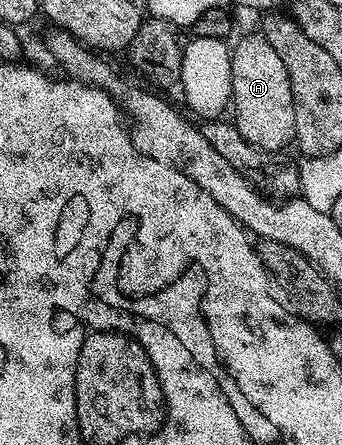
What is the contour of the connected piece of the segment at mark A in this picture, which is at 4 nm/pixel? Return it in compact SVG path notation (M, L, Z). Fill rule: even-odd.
M260 34L245 36L231 48L231 86L233 87L233 98L231 101L232 123L236 124L239 134L251 142L251 146L262 148L265 152L280 153L280 148L292 145L295 140L295 106L291 94L291 82L287 78L287 66L275 54L271 42L267 42Z

